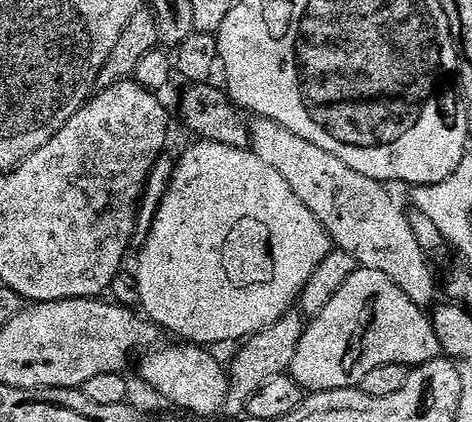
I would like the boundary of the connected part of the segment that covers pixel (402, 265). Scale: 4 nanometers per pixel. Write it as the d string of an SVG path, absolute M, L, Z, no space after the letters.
M261 116L252 119L249 127L255 156L261 158L265 166L273 166L273 170L277 170L277 174L281 174L281 178L289 182L293 194L297 194L297 198L301 198L301 202L305 202L305 206L313 210L313 214L321 222L324 230L330 234L332 245L338 251L353 254L360 268L381 270L381 274L388 276L418 308L427 310L436 303L435 276L431 273L433 264L417 242L416 235L413 234L412 227L407 221L407 212L399 209L398 202L383 189L386 187L380 181L369 178L365 174L357 174L357 170L345 166L345 162L329 154L329 150L321 150L321 146L313 146L313 142L293 134L293 130L269 118Z

